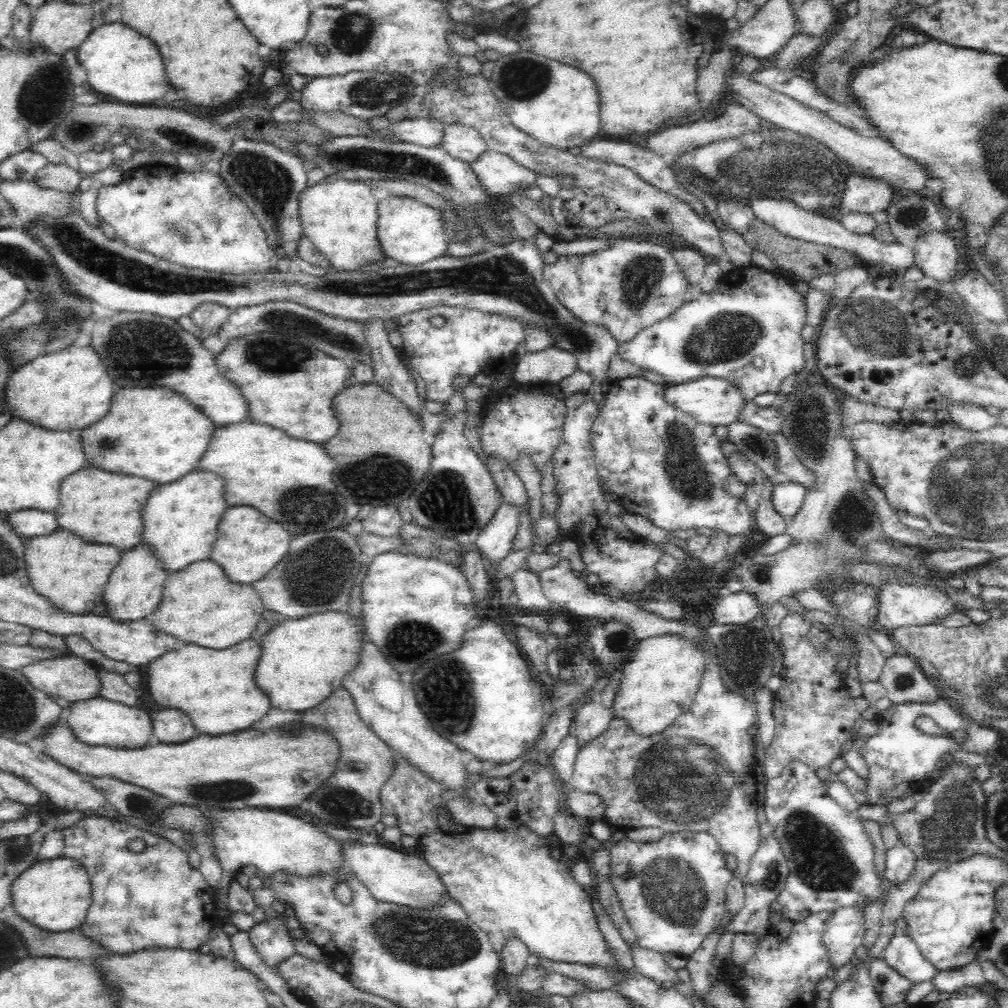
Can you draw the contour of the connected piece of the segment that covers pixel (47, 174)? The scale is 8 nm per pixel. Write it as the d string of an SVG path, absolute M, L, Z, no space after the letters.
M48 162L42 170L38 171L36 181L45 188L63 190L63 192L74 192L81 188L81 180L85 177L79 169L64 163Z

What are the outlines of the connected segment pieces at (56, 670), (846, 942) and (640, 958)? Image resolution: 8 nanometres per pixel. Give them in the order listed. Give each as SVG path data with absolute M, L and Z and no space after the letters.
M73 655L64 659L39 662L39 664L28 666L20 672L30 680L35 688L44 691L50 696L65 697L68 702L98 698L104 690L101 668L95 662L86 661Z
M841 906L831 911L823 928L823 943L831 957L831 966L838 969L854 959L864 933L864 919L859 906Z
M642 945L629 946L634 971L642 976L666 984L678 979L676 970L672 969L663 958L663 954Z

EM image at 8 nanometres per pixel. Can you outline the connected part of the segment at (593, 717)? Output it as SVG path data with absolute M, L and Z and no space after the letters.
M595 699L588 705L583 704L576 716L575 736L579 750L603 734L613 720L612 709L605 707L599 699Z

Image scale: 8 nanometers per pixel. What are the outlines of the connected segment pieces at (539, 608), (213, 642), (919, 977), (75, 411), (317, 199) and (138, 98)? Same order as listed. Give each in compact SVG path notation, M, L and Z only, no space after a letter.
M521 568L511 572L514 592L519 599L516 607L529 608L534 613L552 614L556 608L548 600L542 591L542 583L537 572L532 569Z
M209 558L166 577L158 608L147 619L162 632L204 648L224 649L248 640L265 611L263 600L248 584L232 584Z
M900 928L895 930L892 940L888 942L883 960L892 970L895 970L912 985L931 980L938 972L928 960L920 955L916 944Z
M62 348L51 353L36 355L26 364L20 364L9 376L3 401L11 418L39 426L50 432L88 428L100 420L109 409L112 382L100 368L100 358L92 348Z
M349 176L327 177L316 186L306 186L298 196L298 209L303 234L314 247L338 270L356 271L362 266L384 261L377 238L378 201L372 196L370 186Z
M103 23L92 29L76 50L76 56L77 62L86 70L86 88L94 88L96 92L106 94L106 98L112 96L110 100L146 105L160 102L156 98L168 92L168 88L164 88L164 66L156 46L124 23Z

